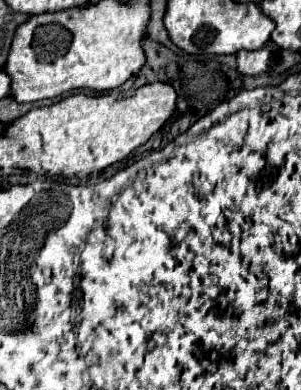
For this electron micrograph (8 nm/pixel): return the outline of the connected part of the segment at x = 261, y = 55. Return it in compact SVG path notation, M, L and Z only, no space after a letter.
M269 49L237 53L237 69L243 75L263 75L269 67L271 67L271 51Z

